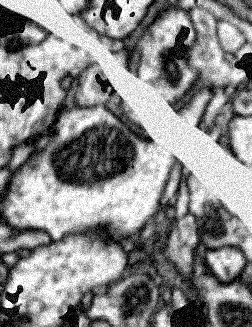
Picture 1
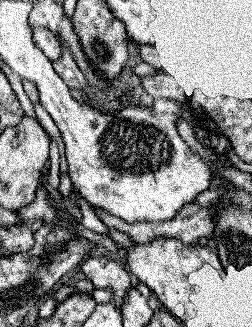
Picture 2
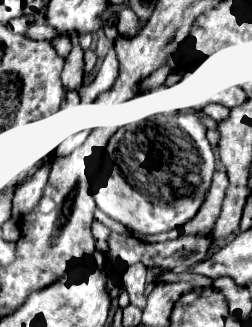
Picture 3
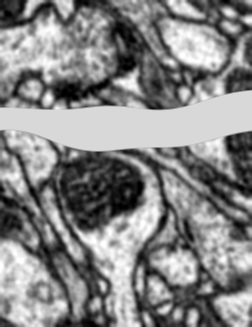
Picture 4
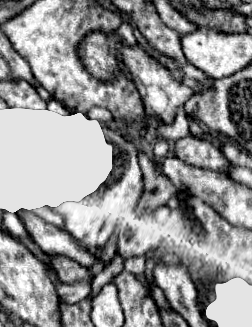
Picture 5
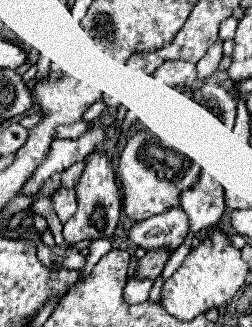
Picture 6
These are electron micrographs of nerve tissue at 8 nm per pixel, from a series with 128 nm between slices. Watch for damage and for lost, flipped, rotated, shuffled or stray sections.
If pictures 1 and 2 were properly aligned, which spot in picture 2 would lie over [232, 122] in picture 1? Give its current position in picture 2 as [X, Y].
[31, 137]

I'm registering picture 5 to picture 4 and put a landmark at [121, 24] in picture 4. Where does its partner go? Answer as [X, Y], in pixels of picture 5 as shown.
[123, 38]

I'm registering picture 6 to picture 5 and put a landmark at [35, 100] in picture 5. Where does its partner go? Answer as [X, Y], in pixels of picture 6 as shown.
[244, 33]

